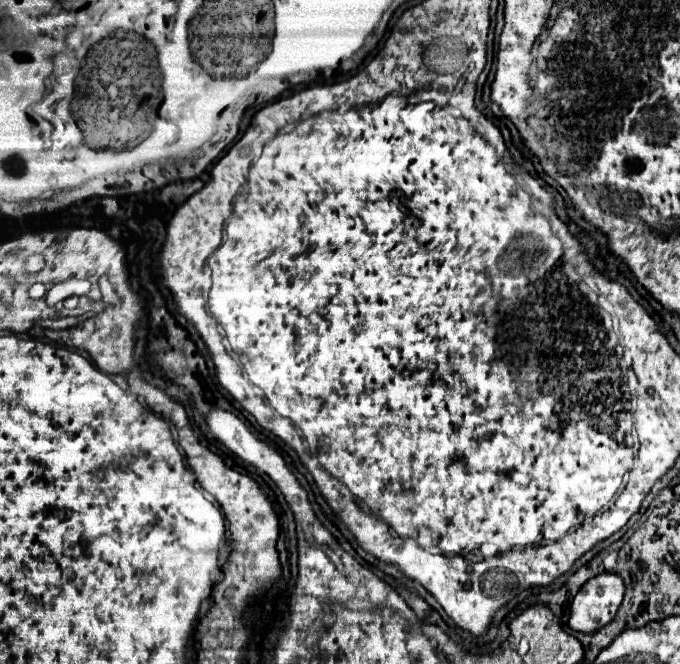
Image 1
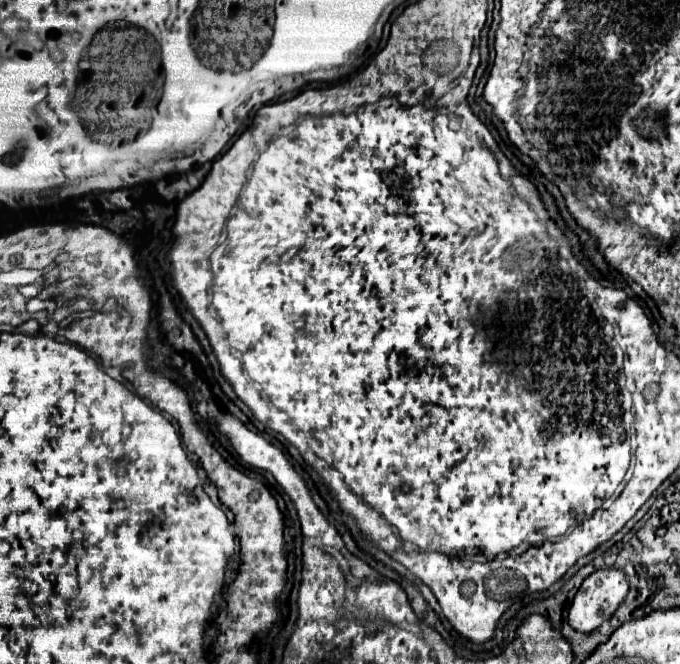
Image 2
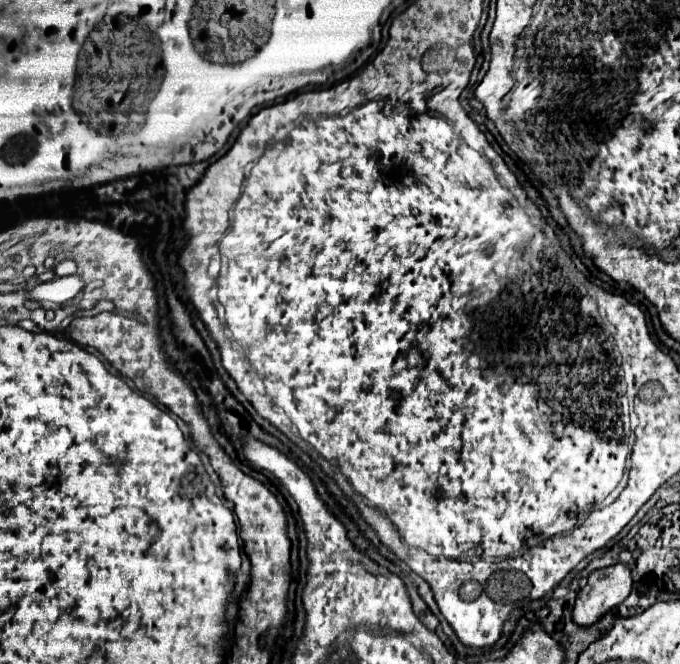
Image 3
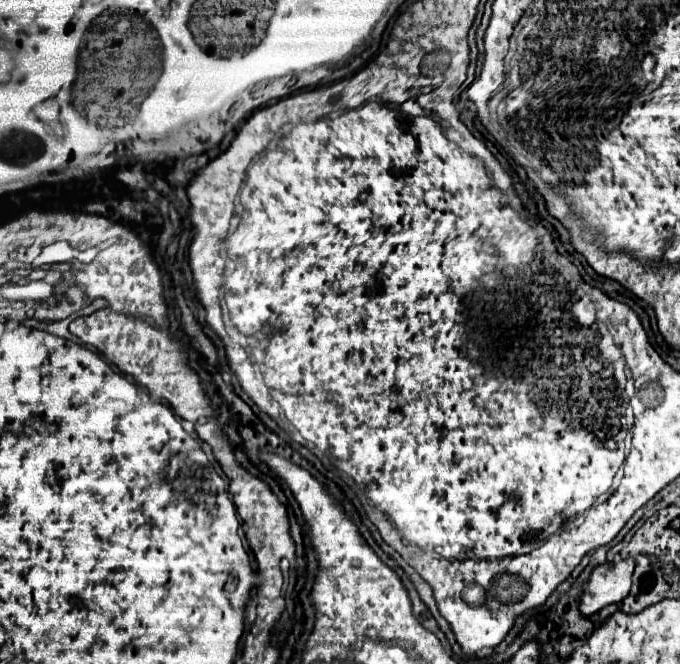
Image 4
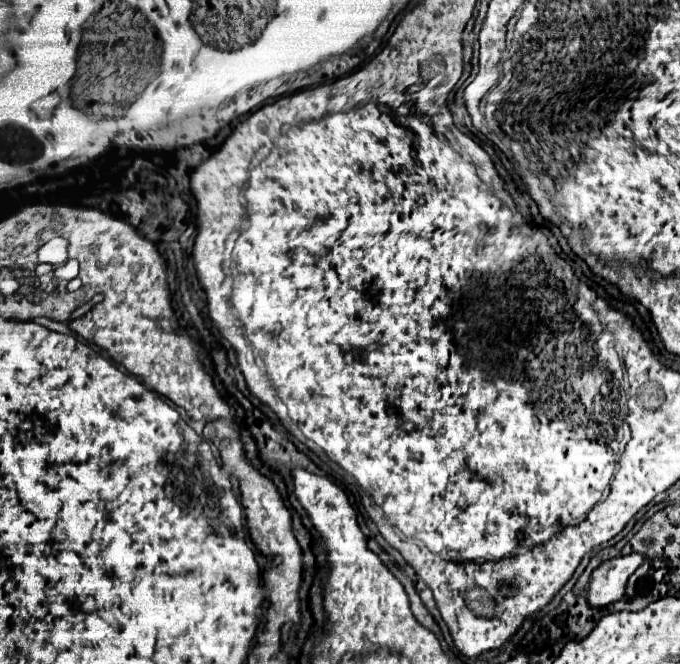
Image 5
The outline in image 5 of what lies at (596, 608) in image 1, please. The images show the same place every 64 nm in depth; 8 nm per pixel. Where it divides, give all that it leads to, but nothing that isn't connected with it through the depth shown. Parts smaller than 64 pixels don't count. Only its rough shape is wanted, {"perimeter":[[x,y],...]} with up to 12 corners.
{"perimeter":[[632,552],[602,562],[590,580],[588,602],[622,598],[628,576],[646,556]]}

